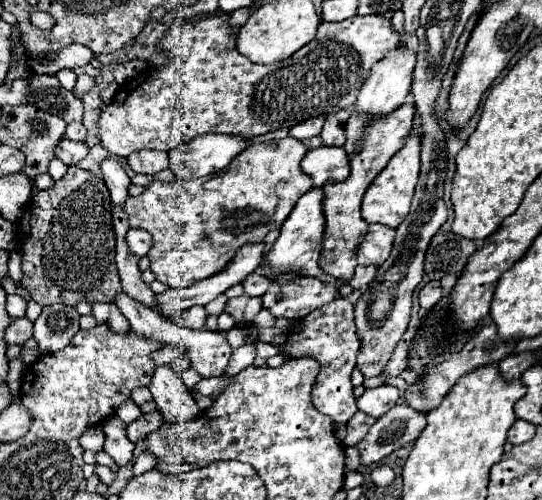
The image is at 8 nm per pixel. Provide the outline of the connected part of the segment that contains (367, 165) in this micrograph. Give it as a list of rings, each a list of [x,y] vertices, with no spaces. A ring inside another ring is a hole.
[[[405,103],[397,111],[385,117],[371,117],[367,113],[351,113],[345,133],[345,151],[351,163],[351,175],[343,183],[325,183],[325,199],[323,199],[323,209],[325,209],[325,237],[323,237],[323,251],[319,259],[319,267],[337,277],[349,281],[355,273],[357,267],[357,249],[359,243],[363,241],[363,235],[367,233],[367,221],[361,217],[361,199],[371,185],[371,181],[383,171],[383,167],[389,163],[389,159],[405,145],[405,139],[409,137],[413,129],[413,117],[415,117],[415,105]]]

